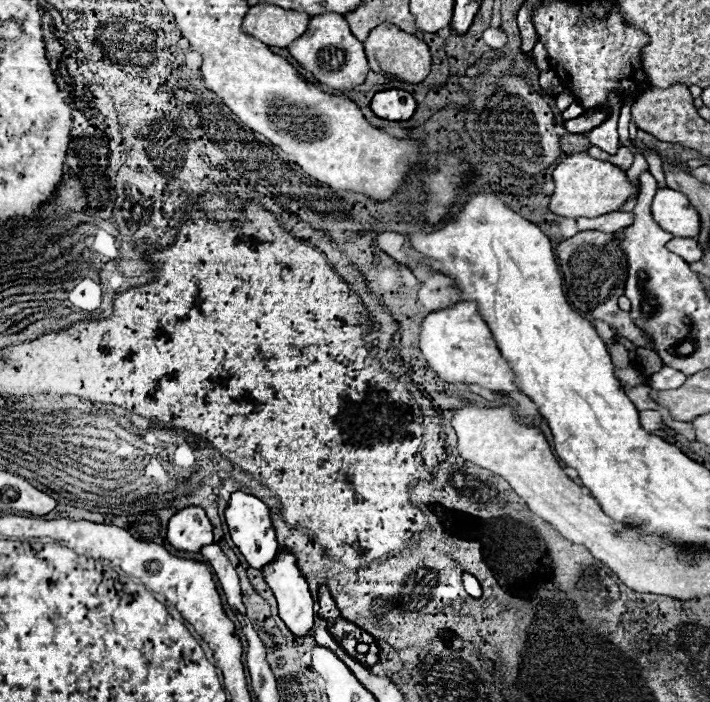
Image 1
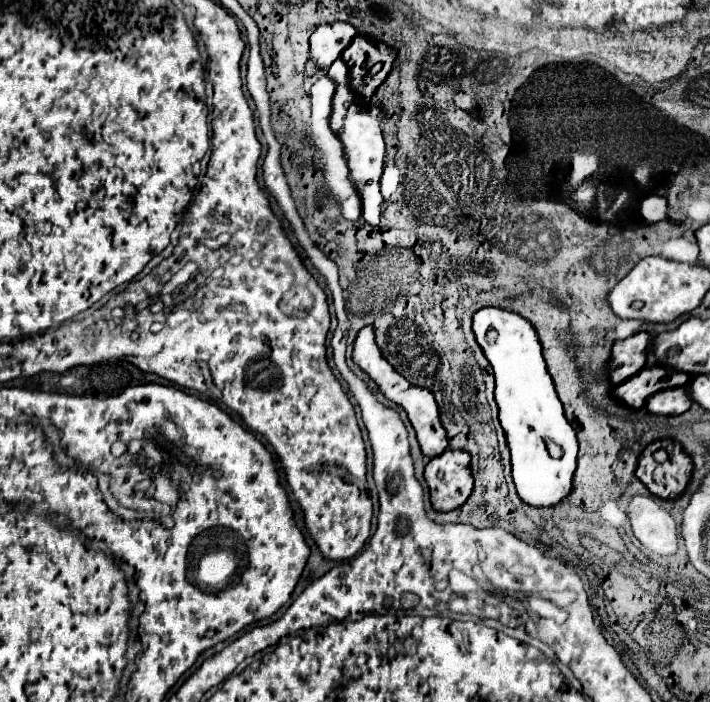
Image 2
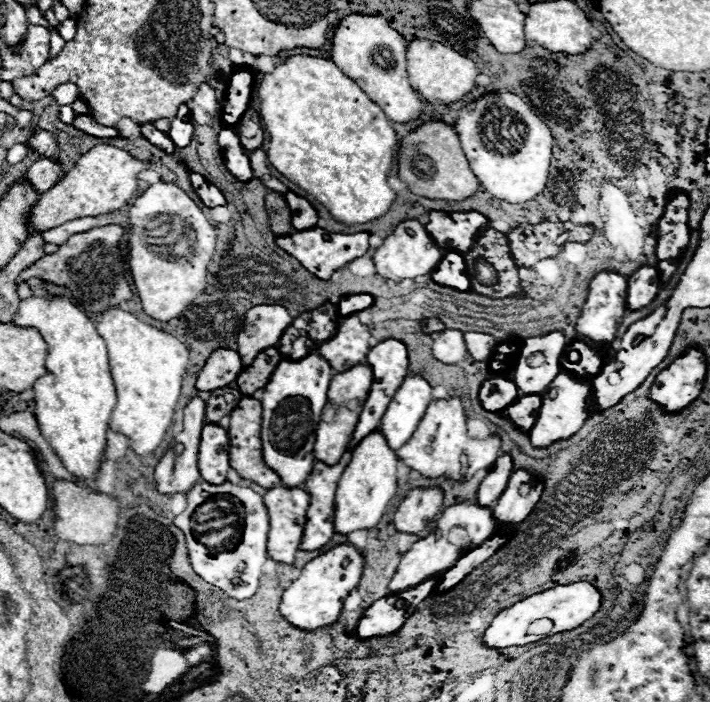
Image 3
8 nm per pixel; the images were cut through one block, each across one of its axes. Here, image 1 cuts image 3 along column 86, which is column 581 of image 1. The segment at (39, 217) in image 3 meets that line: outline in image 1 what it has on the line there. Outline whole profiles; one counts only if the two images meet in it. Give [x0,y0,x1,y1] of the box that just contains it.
[550,152,640,218]

